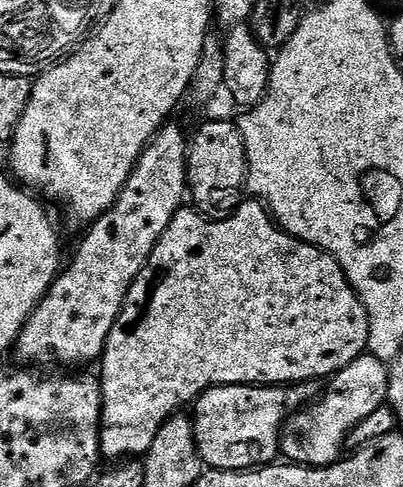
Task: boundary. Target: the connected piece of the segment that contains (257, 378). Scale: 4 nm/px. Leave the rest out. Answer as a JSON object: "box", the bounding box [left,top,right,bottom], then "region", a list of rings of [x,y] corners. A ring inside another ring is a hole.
{"box":[100,199,370,462],"region":[[[245,199],[240,207],[224,220],[209,220],[207,216],[201,216],[199,212],[185,206],[174,214],[170,226],[166,226],[166,234],[162,234],[160,241],[154,246],[134,286],[130,286],[130,294],[126,294],[126,302],[118,314],[118,322],[114,322],[114,330],[110,330],[110,338],[104,347],[104,409],[100,415],[101,457],[105,461],[112,460],[108,462],[123,462],[129,458],[143,457],[144,453],[150,450],[150,446],[154,446],[154,438],[158,438],[158,430],[162,430],[164,423],[171,416],[187,409],[184,407],[187,404],[189,407],[208,388],[217,388],[223,384],[291,386],[331,378],[346,366],[350,366],[350,362],[368,352],[369,334],[370,322],[366,306],[353,290],[339,262],[330,253],[323,252],[321,248],[315,248],[314,245],[284,231],[259,200]]]}

